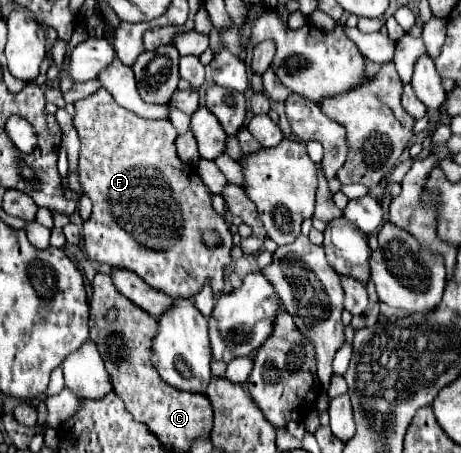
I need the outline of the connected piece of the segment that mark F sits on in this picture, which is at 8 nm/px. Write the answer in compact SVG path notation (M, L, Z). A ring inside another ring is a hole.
M99 89L95 91L93 95L81 99L75 103L75 115L73 115L73 123L77 127L77 133L79 133L79 139L81 139L81 153L79 153L79 179L81 179L81 185L83 185L83 191L85 195L93 201L93 211L89 215L89 219L83 223L83 247L89 255L89 259L93 261L101 261L101 263L107 263L111 267L125 267L133 273L137 273L149 287L153 289L159 289L167 295L171 295L173 299L175 297L193 297L205 281L213 281L213 291L219 293L223 289L223 269L231 263L231 247L233 247L233 235L225 223L225 219L221 215L215 213L215 209L211 207L211 199L209 199L209 193L203 185L203 181L199 181L199 175L195 171L195 167L191 165L185 165L179 157L177 157L177 151L175 151L175 137L177 137L177 131L175 127L171 125L171 121L155 121L155 119L141 119L139 115L135 115L133 111L127 111L123 109L119 103L115 103L115 99L105 91L105 89ZM205 233L217 233L221 237L221 243L209 247L205 241L203 241L203 235Z

